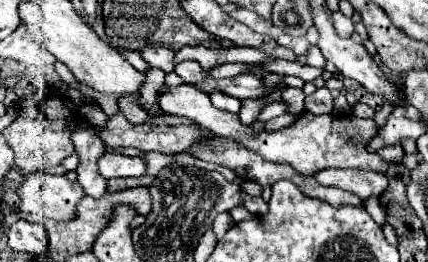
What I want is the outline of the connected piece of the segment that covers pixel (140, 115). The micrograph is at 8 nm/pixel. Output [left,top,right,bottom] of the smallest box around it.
[118,94,148,124]

